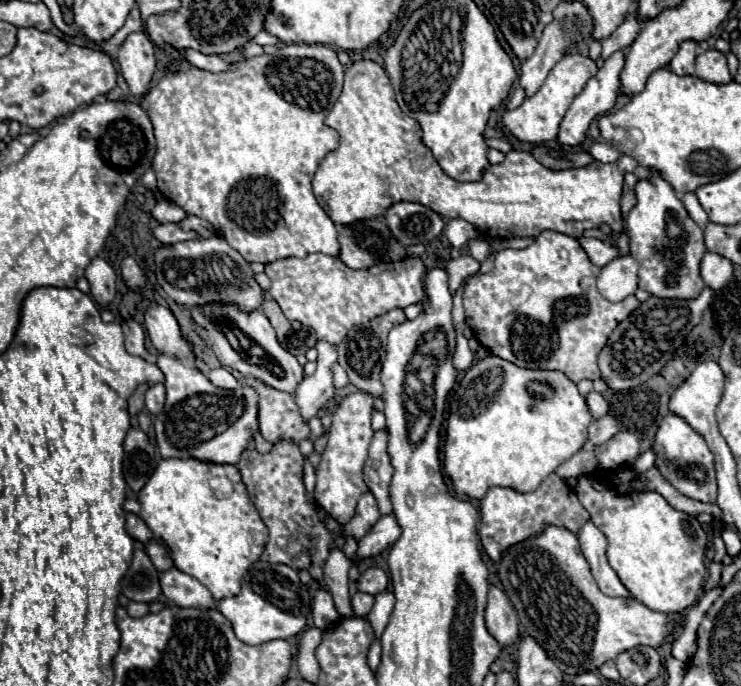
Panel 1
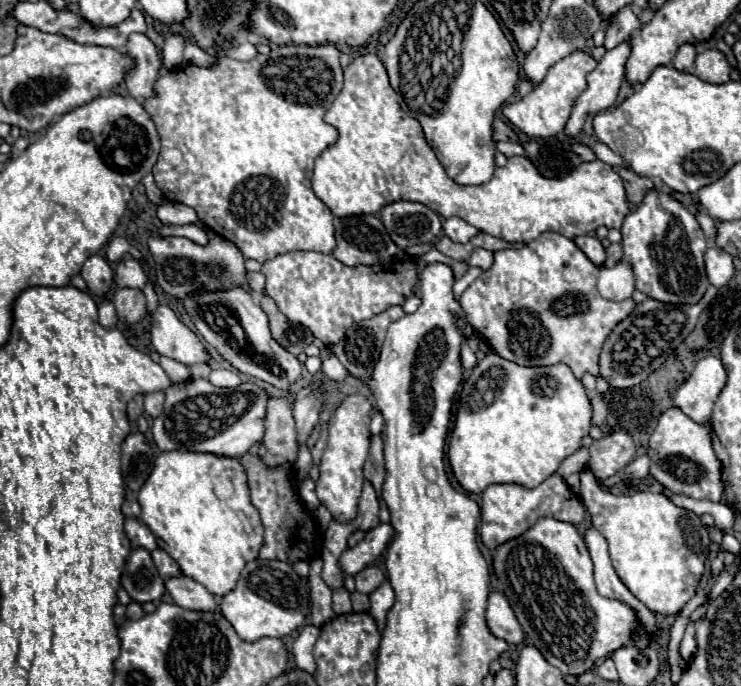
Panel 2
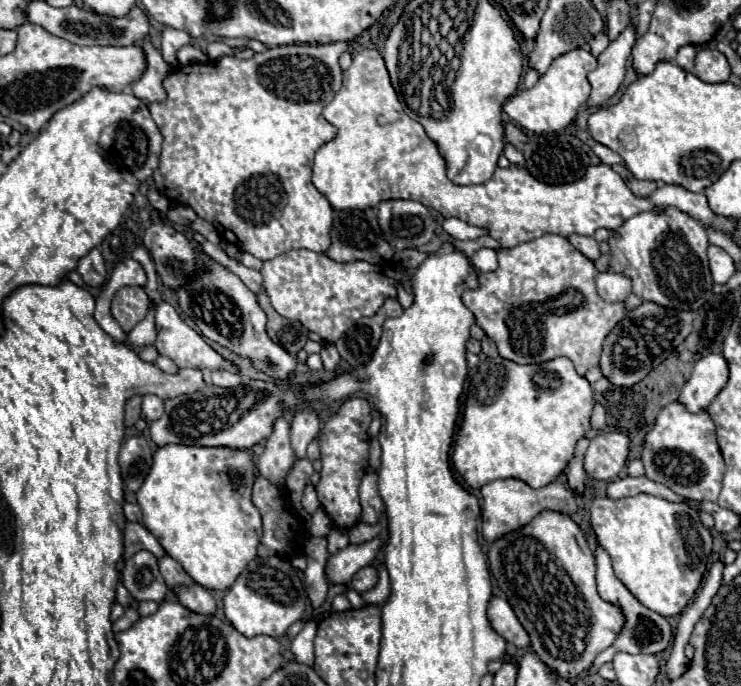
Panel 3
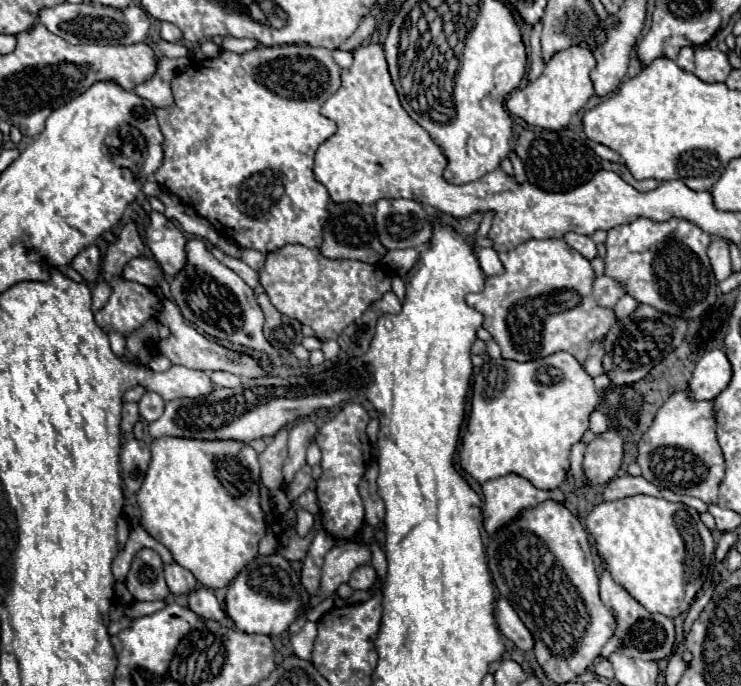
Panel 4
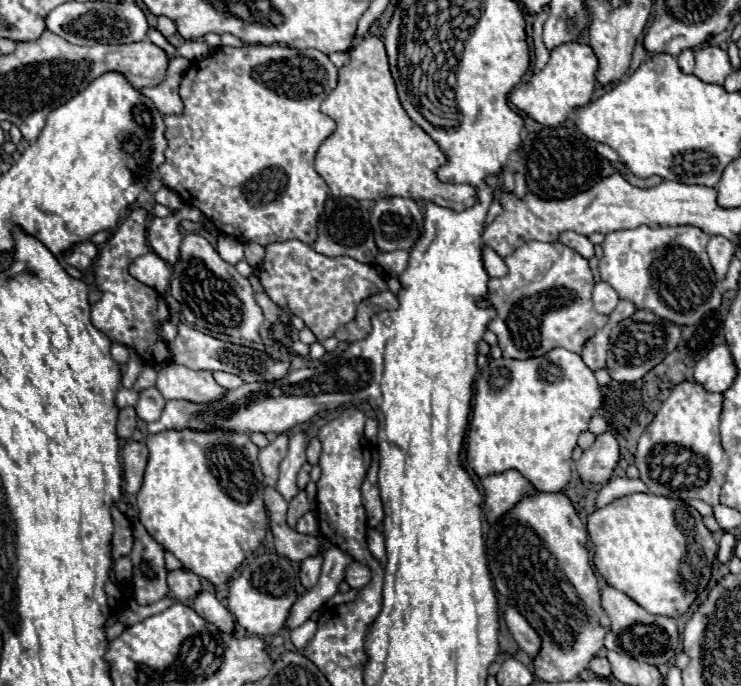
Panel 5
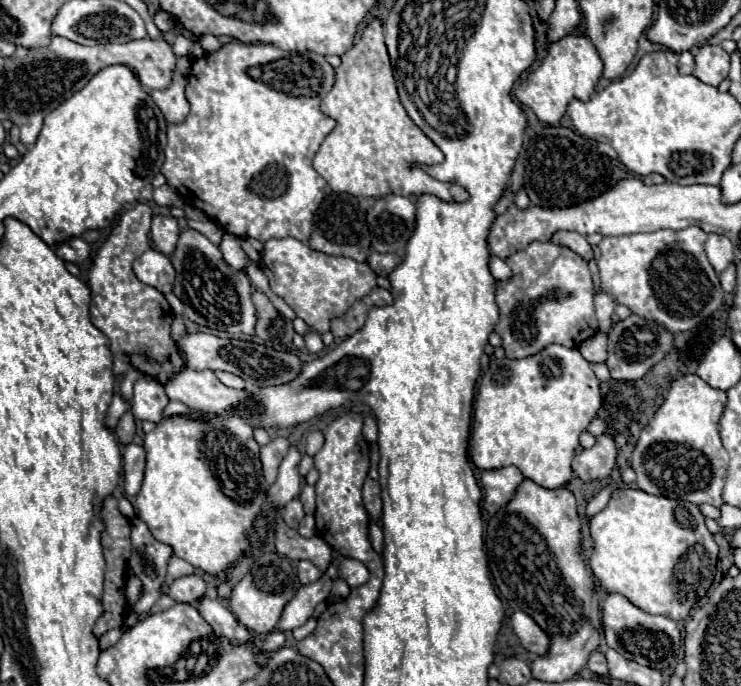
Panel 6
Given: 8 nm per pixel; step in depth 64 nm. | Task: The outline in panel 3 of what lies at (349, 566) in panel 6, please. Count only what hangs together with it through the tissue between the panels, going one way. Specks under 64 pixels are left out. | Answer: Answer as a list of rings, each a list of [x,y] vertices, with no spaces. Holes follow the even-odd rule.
[[[366,566],[362,570],[358,570],[352,578],[352,586],[358,592],[368,592],[370,588],[374,588],[378,582],[378,570],[374,566]]]

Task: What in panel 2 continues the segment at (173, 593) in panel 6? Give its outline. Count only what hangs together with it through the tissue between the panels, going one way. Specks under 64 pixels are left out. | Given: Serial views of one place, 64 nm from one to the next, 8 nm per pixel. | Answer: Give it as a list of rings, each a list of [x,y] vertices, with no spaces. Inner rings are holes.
[[[162,548],[152,550],[150,556],[152,556],[152,560],[154,560],[154,564],[156,564],[156,568],[158,568],[158,572],[160,572],[160,576],[164,580],[170,578],[170,576],[178,576],[180,574],[180,566]]]

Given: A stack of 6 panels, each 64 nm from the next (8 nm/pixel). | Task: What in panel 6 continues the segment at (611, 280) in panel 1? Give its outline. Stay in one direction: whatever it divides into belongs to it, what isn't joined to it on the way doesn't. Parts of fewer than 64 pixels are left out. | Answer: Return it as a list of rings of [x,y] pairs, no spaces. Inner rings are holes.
[[[600,290],[596,296],[594,296],[594,306],[596,306],[596,316],[598,316],[598,322],[600,322],[600,330],[610,330],[612,328],[612,320],[610,320],[610,314],[614,312],[616,308],[616,298],[604,290]]]

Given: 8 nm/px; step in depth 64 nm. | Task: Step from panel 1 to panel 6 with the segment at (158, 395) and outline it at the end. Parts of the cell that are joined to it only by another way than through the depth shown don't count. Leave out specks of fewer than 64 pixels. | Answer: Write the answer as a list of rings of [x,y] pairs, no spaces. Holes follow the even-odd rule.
[[[140,378],[134,384],[134,398],[132,398],[132,412],[138,420],[150,420],[160,422],[162,410],[168,404],[168,396],[164,394],[164,388],[160,382],[146,382]]]

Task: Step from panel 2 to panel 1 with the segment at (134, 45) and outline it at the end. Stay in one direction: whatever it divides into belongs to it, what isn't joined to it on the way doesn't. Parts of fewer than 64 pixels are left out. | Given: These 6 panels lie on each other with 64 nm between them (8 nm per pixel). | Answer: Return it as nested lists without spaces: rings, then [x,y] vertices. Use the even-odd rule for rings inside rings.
[[[144,32],[128,34],[116,52],[122,76],[126,78],[130,92],[134,96],[146,94],[148,82],[156,70],[154,46]]]

